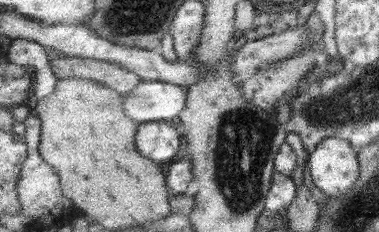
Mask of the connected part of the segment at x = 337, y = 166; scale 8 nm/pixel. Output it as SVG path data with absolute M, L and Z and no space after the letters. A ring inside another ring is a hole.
M325 137L309 154L308 166L313 184L330 198L346 193L361 172L359 151L339 137Z

